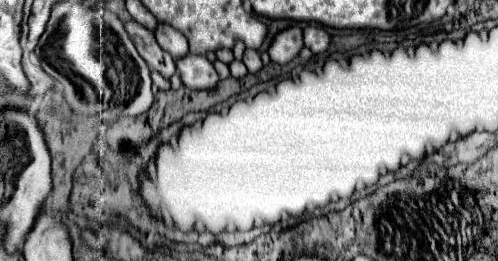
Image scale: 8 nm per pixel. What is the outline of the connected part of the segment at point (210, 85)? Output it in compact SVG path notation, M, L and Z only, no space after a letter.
M186 55L176 61L176 67L188 89L214 89L220 79L214 65L200 55Z

